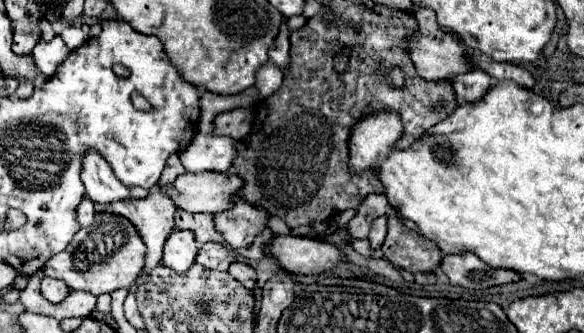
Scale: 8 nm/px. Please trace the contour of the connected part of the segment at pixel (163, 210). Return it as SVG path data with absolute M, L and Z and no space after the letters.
M151 190L147 198L127 198L117 200L105 206L109 212L127 216L143 236L147 244L147 260L145 260L145 272L155 268L161 262L163 246L173 230L173 212L175 204L173 200L161 192Z

